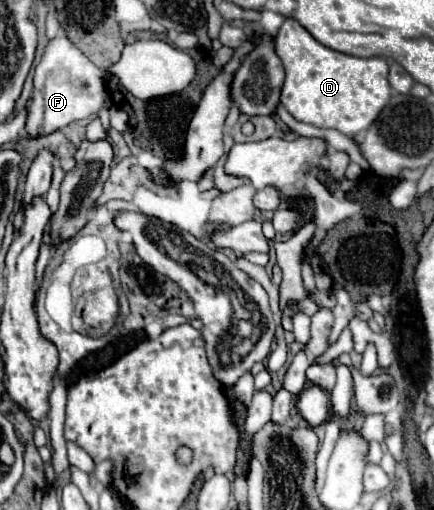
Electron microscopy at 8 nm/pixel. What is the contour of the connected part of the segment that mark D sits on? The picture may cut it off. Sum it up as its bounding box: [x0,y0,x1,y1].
[275,19,391,135]

